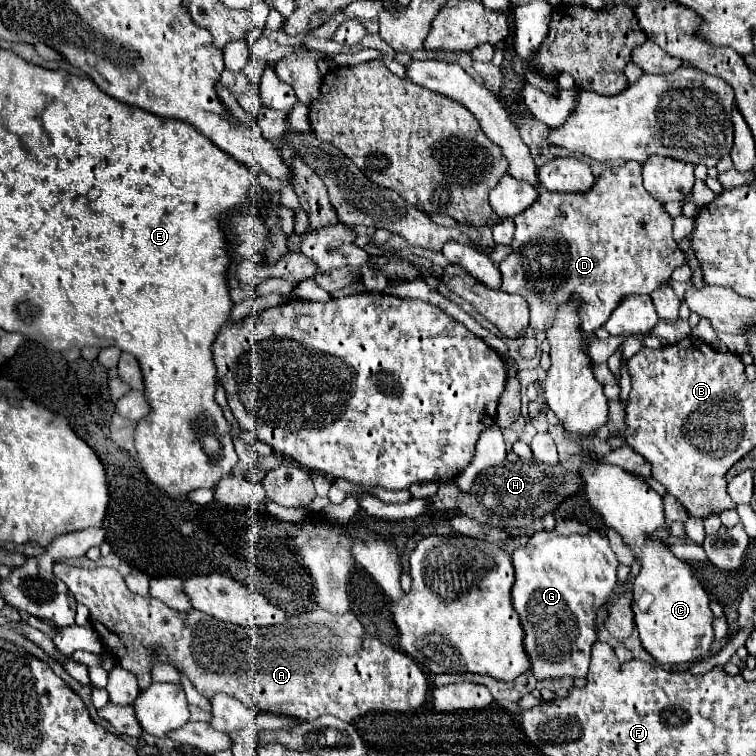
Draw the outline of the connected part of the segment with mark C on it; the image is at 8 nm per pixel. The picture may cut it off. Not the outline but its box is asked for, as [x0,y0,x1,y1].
[581,451,715,665]

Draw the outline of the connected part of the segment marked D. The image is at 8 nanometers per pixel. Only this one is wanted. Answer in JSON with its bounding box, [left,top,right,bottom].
[499,161,687,331]

